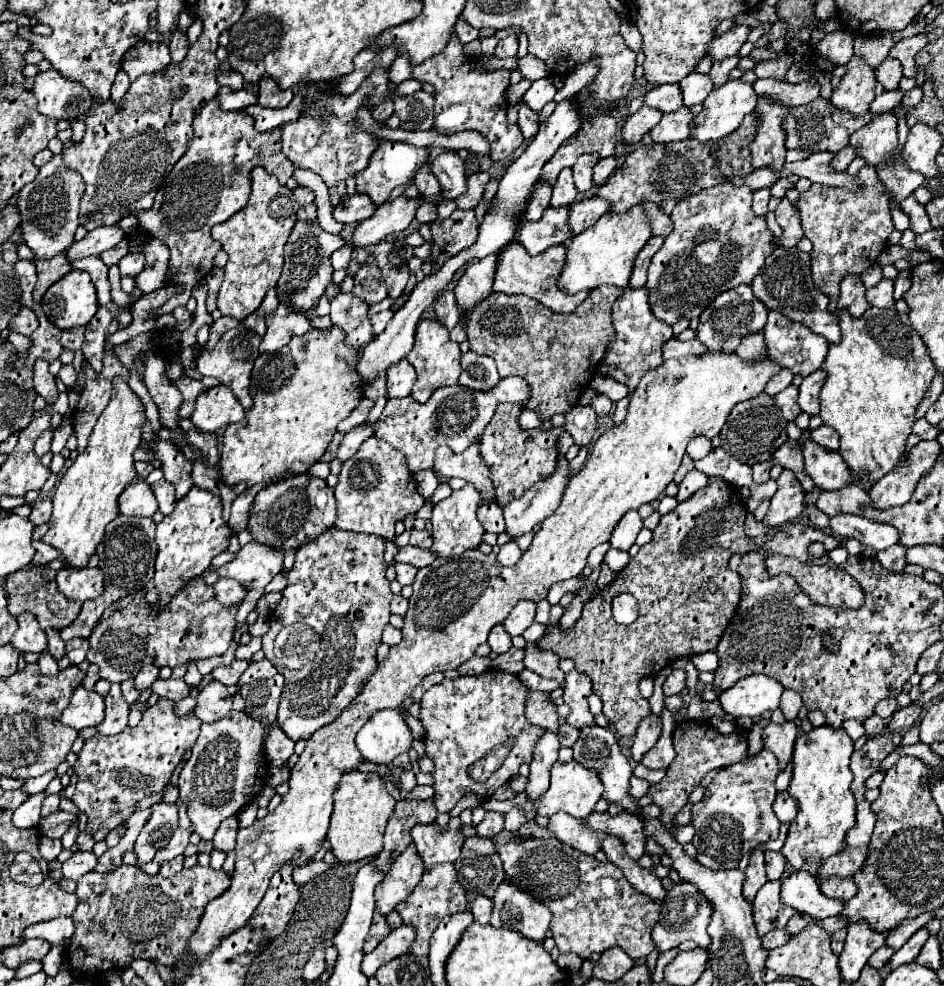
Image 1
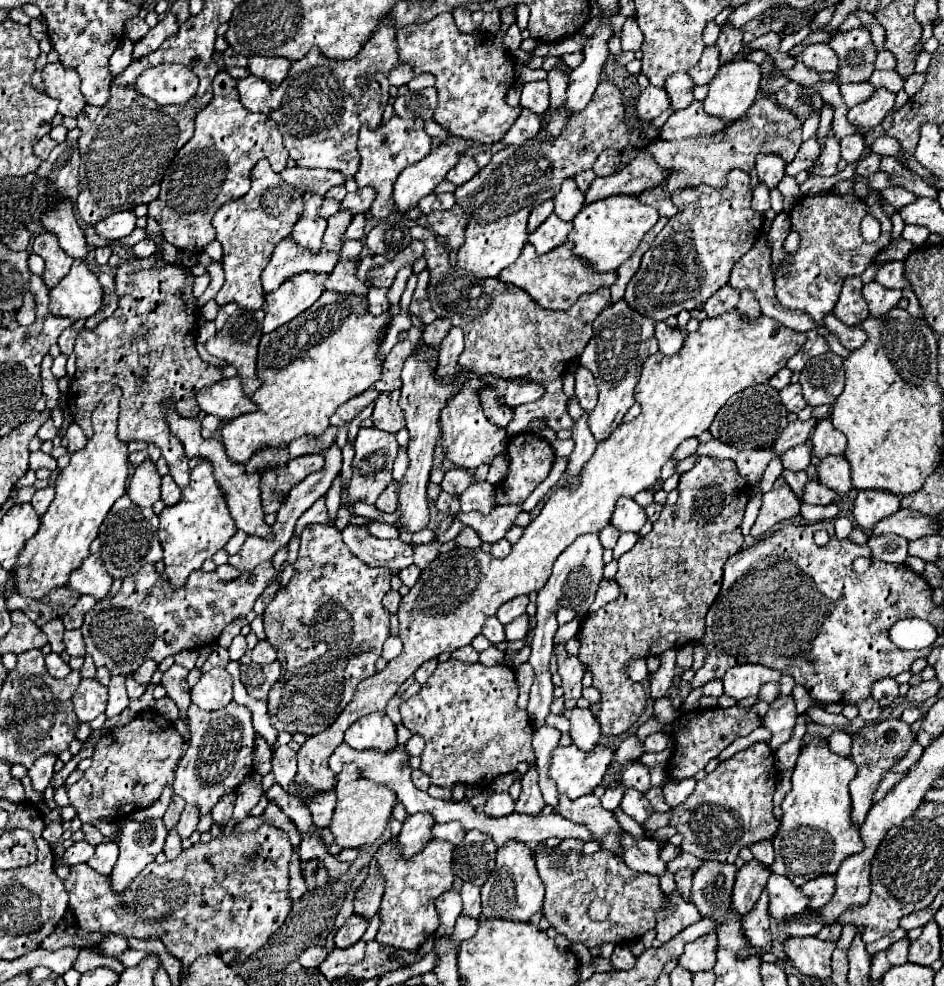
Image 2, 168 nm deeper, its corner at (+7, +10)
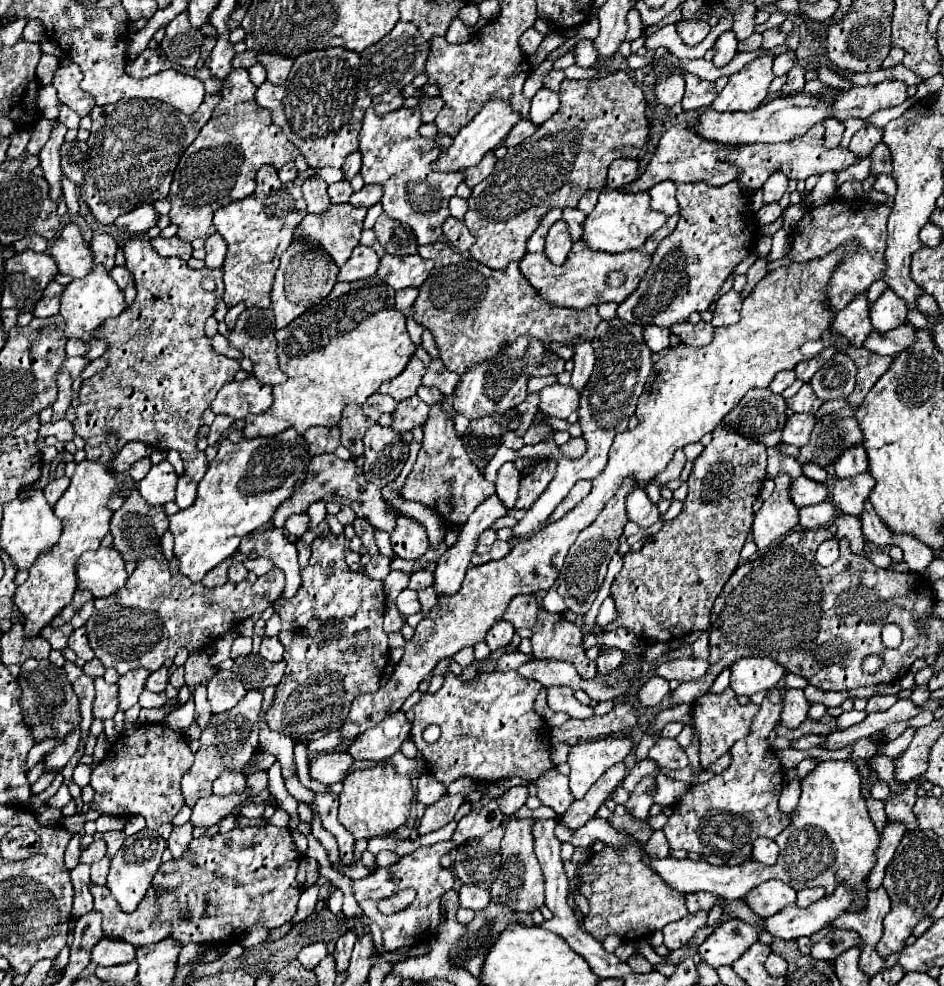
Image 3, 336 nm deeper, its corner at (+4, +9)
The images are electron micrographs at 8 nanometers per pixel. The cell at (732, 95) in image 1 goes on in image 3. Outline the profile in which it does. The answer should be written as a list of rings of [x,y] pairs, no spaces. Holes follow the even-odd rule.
[[[762,55],[752,59],[746,67],[734,73],[728,85],[718,93],[710,105],[714,111],[754,111],[764,103],[768,87],[774,81],[774,55]]]

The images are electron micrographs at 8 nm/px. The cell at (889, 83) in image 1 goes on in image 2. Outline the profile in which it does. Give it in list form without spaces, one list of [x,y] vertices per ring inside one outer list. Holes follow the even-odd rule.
[[[879,50],[875,60],[877,70],[895,70],[895,56],[889,50]]]

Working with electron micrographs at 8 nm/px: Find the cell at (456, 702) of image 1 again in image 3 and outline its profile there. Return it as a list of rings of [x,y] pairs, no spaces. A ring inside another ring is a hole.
[[[448,671],[442,689],[424,693],[412,707],[412,741],[418,751],[424,753],[430,773],[444,785],[450,785],[458,777],[472,777],[488,783],[506,777],[536,781],[554,765],[550,761],[550,729],[546,745],[546,723],[534,711],[540,689],[542,685],[538,681],[524,679],[516,671],[478,673],[468,685]],[[432,723],[442,729],[442,735],[436,743],[426,743],[422,731]]]

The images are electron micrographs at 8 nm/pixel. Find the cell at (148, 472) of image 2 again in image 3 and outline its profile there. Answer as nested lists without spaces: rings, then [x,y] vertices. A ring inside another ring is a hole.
[[[162,461],[160,465],[154,465],[150,473],[138,483],[138,491],[150,505],[164,505],[174,501],[176,481],[178,475],[174,467],[168,461]]]

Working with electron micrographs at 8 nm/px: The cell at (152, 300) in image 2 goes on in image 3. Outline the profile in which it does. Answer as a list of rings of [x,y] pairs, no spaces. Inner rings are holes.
[[[130,237],[124,241],[122,251],[126,255],[126,267],[134,275],[136,281],[136,299],[134,303],[118,317],[106,321],[98,329],[98,339],[106,339],[110,343],[110,349],[106,353],[106,359],[110,361],[108,369],[100,375],[94,375],[92,379],[84,381],[80,389],[80,405],[76,407],[76,421],[74,429],[76,433],[86,441],[86,455],[90,461],[112,461],[120,449],[130,441],[142,441],[146,445],[152,445],[154,449],[170,451],[176,449],[182,455],[186,475],[194,481],[202,481],[208,459],[204,451],[196,447],[196,433],[200,429],[200,419],[204,409],[214,401],[218,389],[234,381],[236,371],[240,369],[240,363],[236,359],[228,359],[214,351],[212,339],[204,333],[204,323],[208,315],[214,315],[216,301],[222,299],[224,283],[222,283],[222,269],[190,269],[186,261],[178,257],[160,257],[148,237]],[[212,277],[216,281],[216,291],[208,293],[202,289],[202,279]],[[216,367],[216,369],[212,369]],[[92,389],[102,389],[100,393],[106,395],[94,395]],[[114,433],[116,435],[116,449],[112,451],[106,445],[106,437]]]

